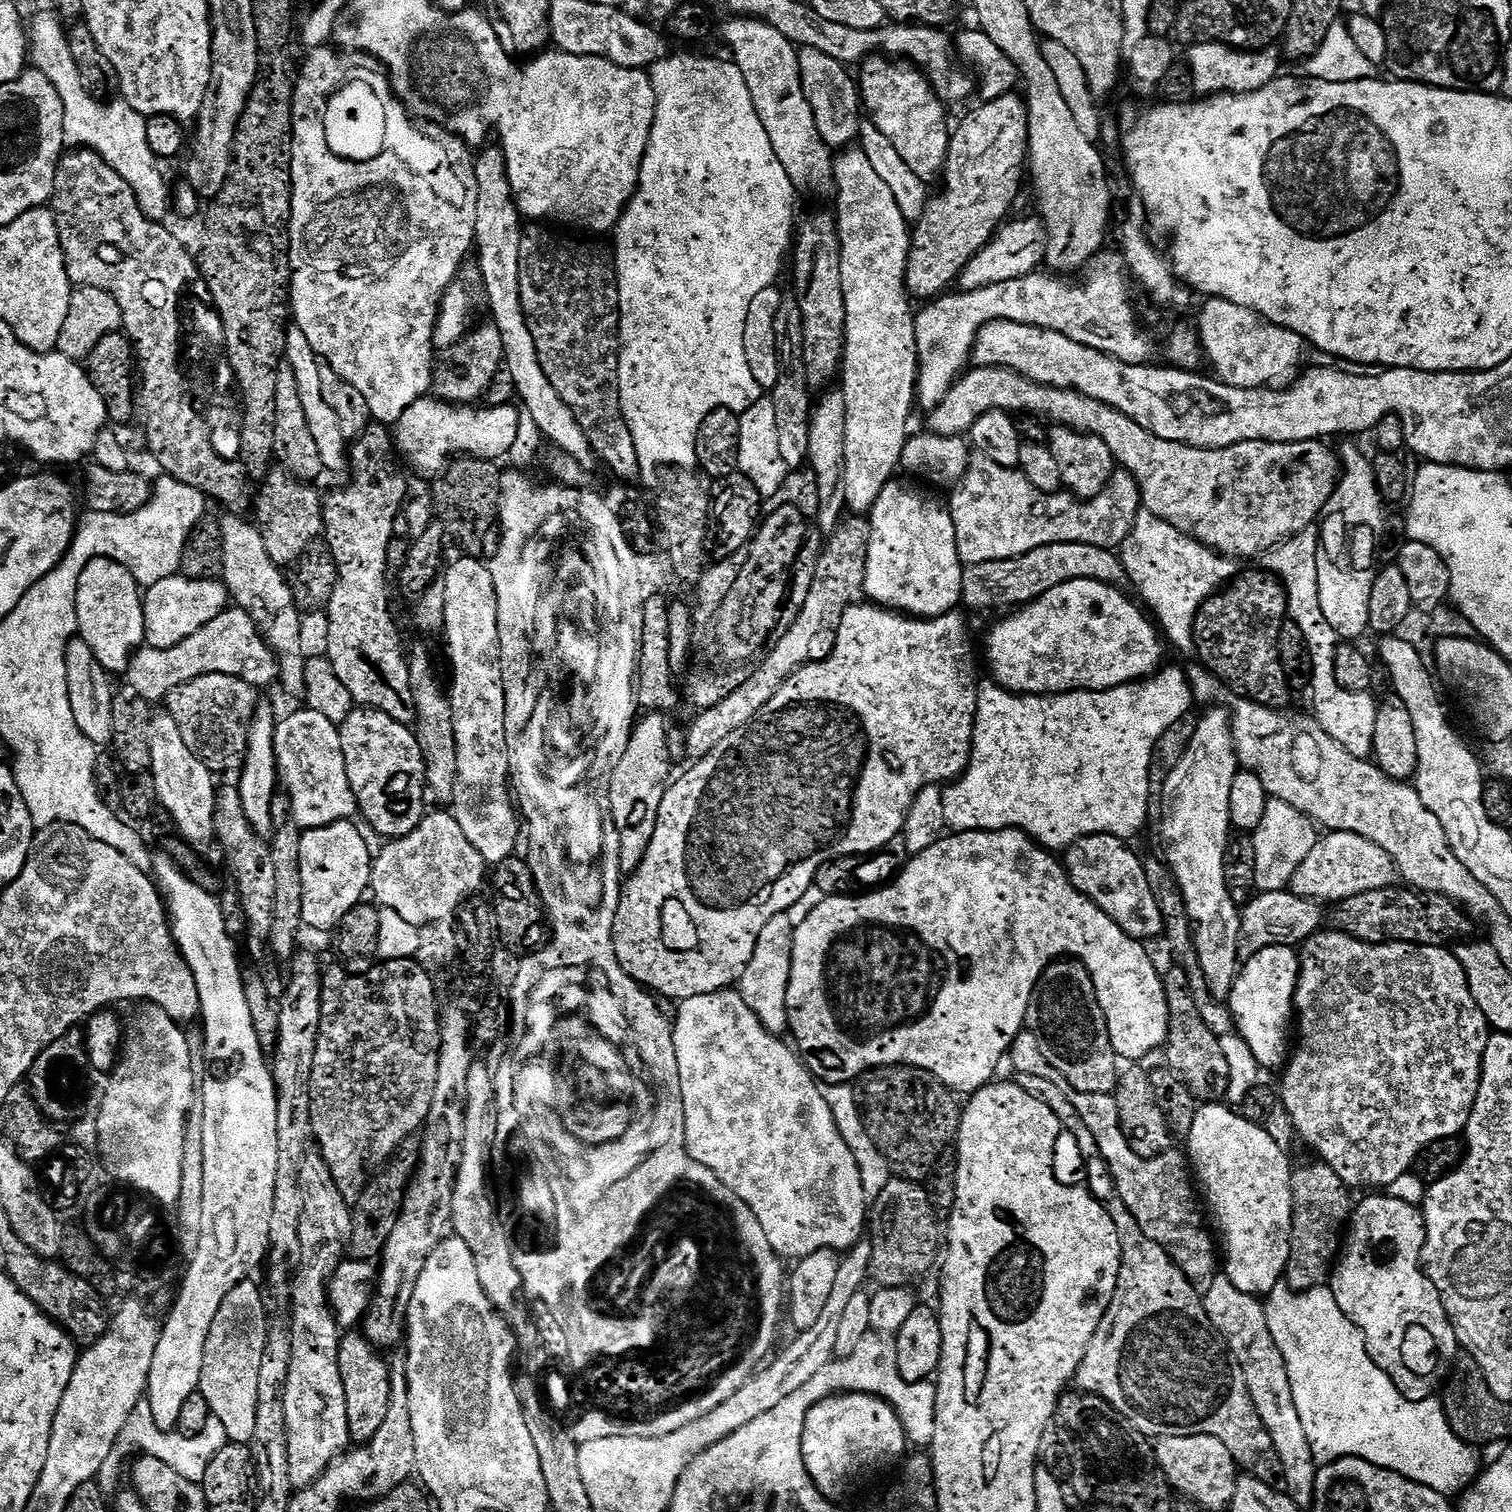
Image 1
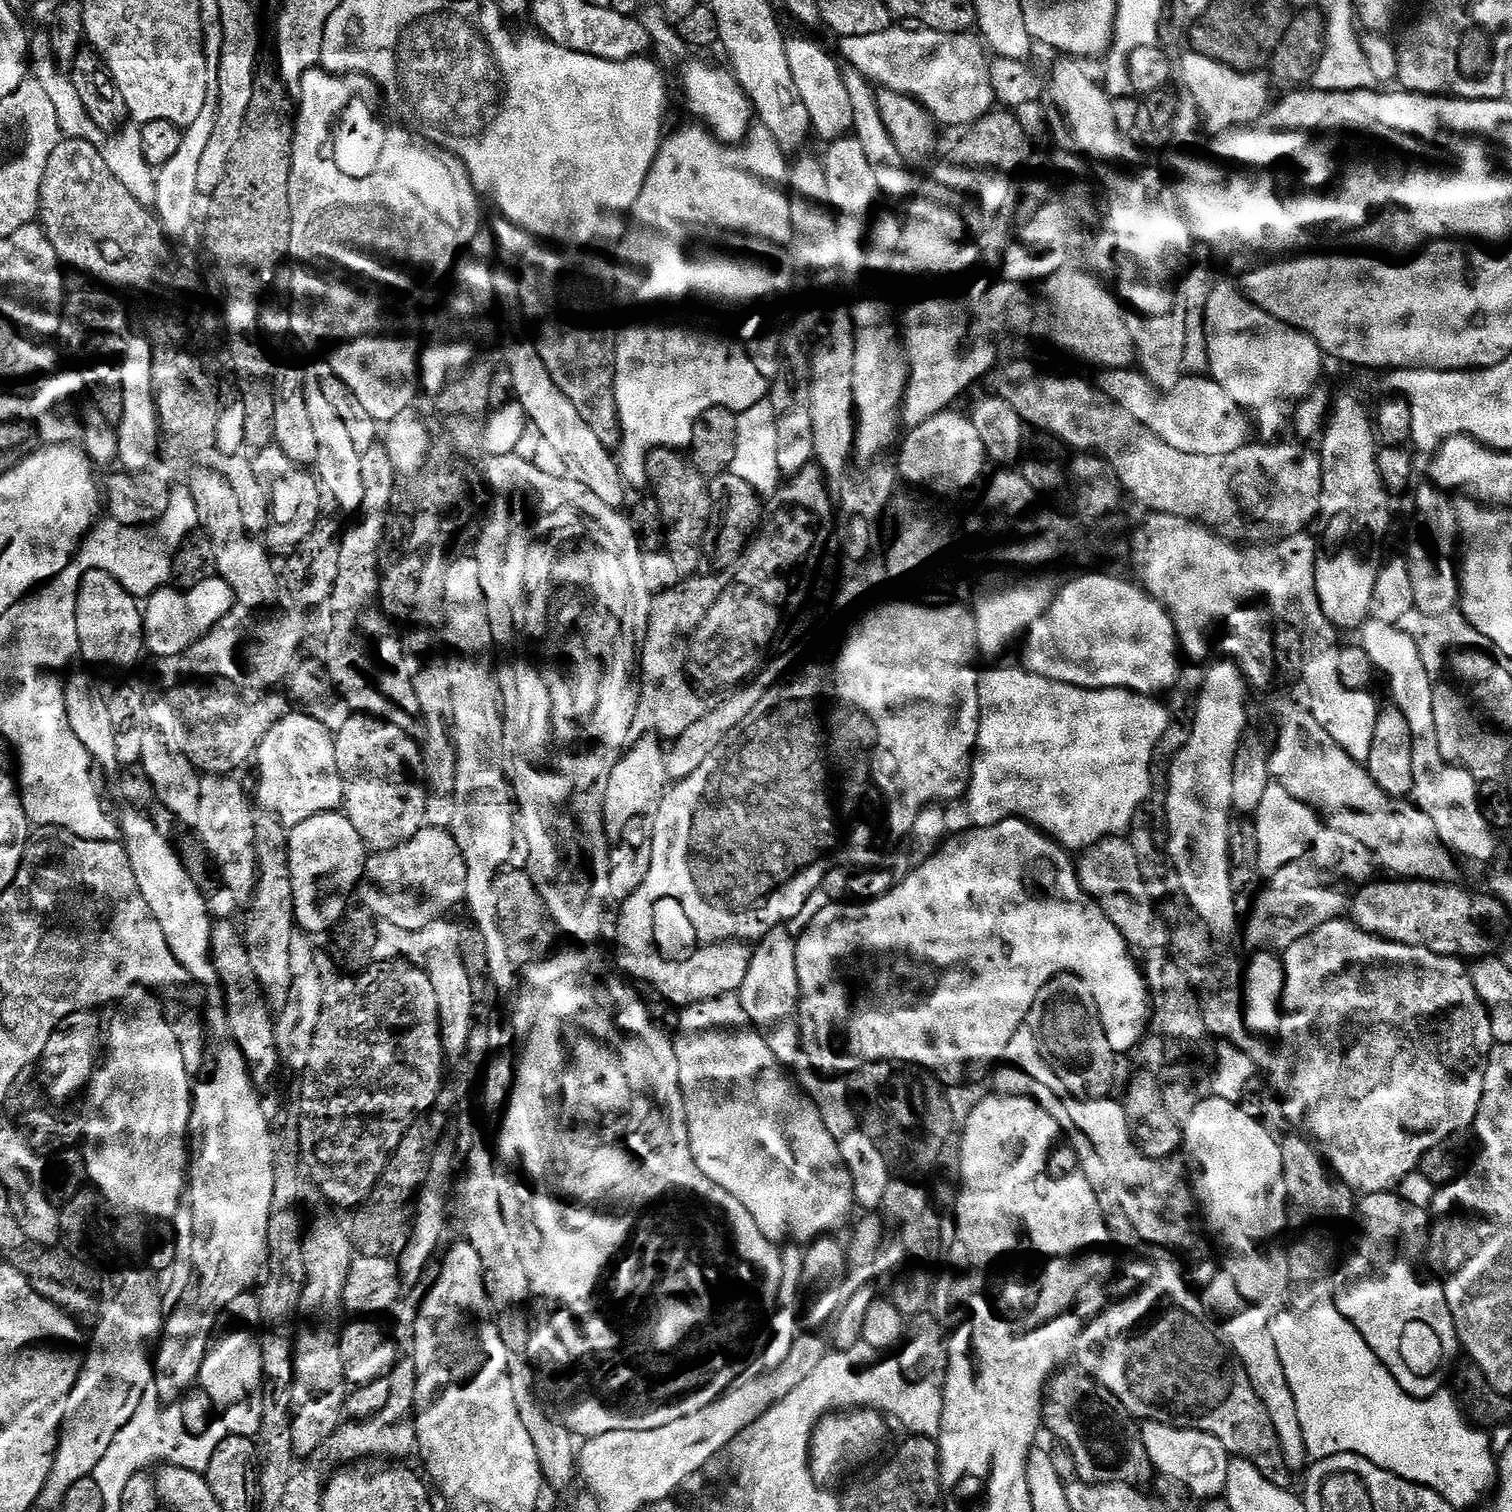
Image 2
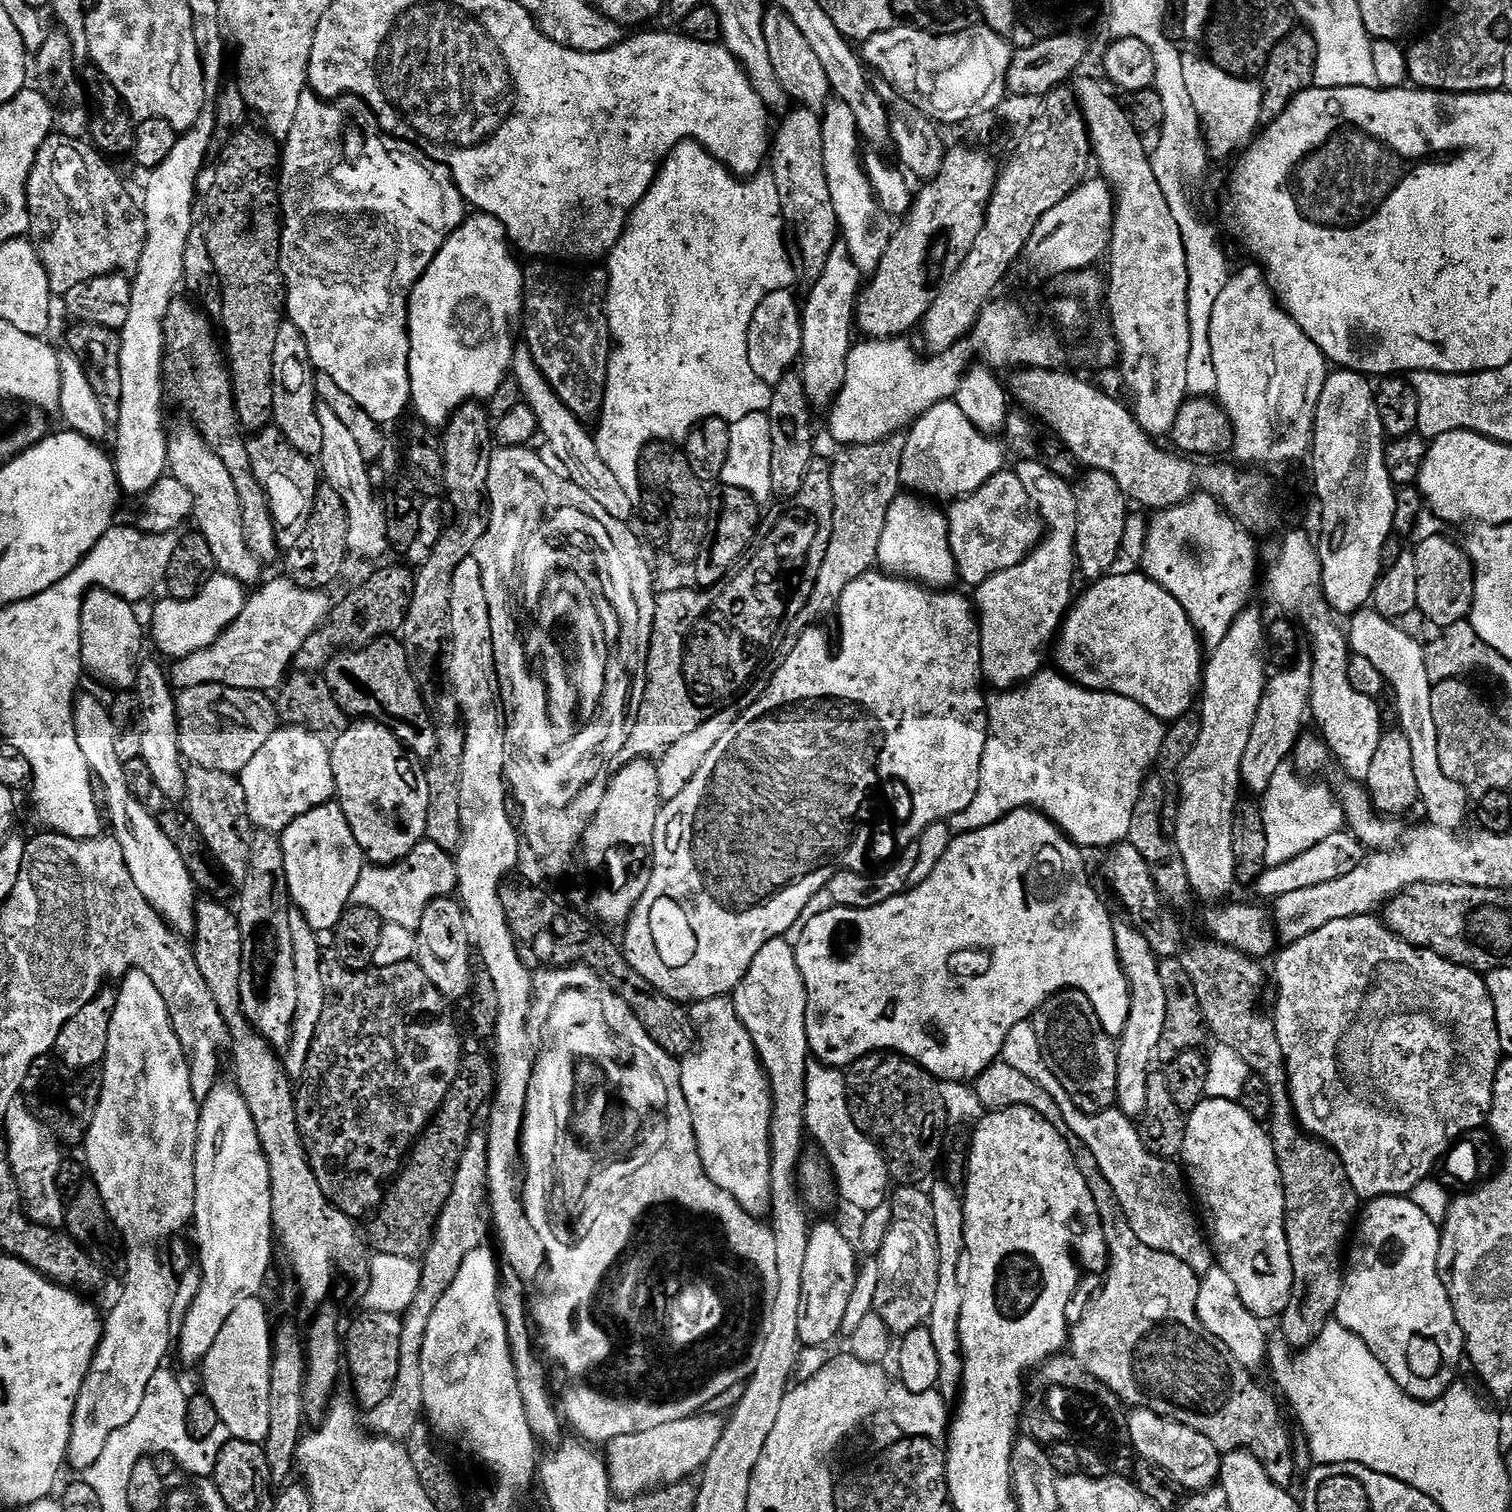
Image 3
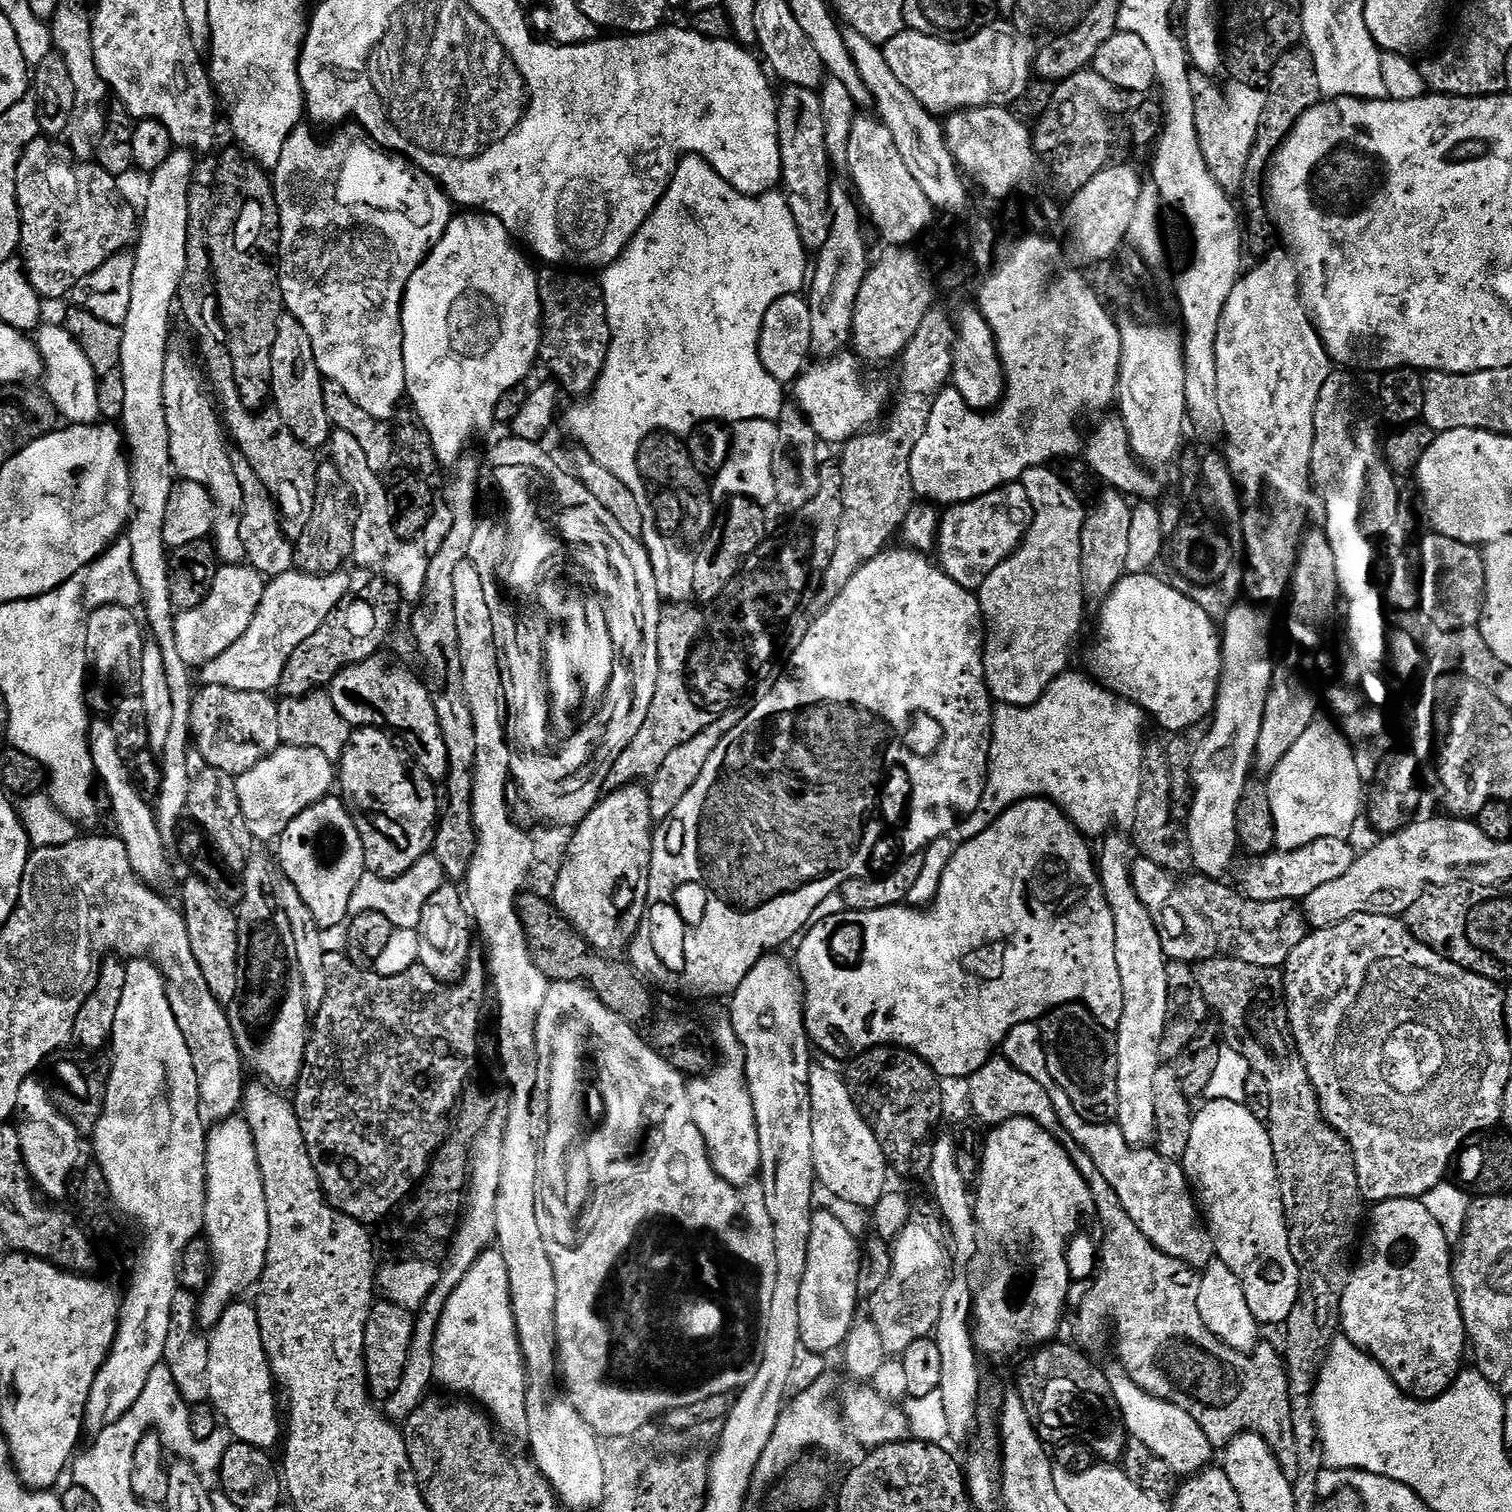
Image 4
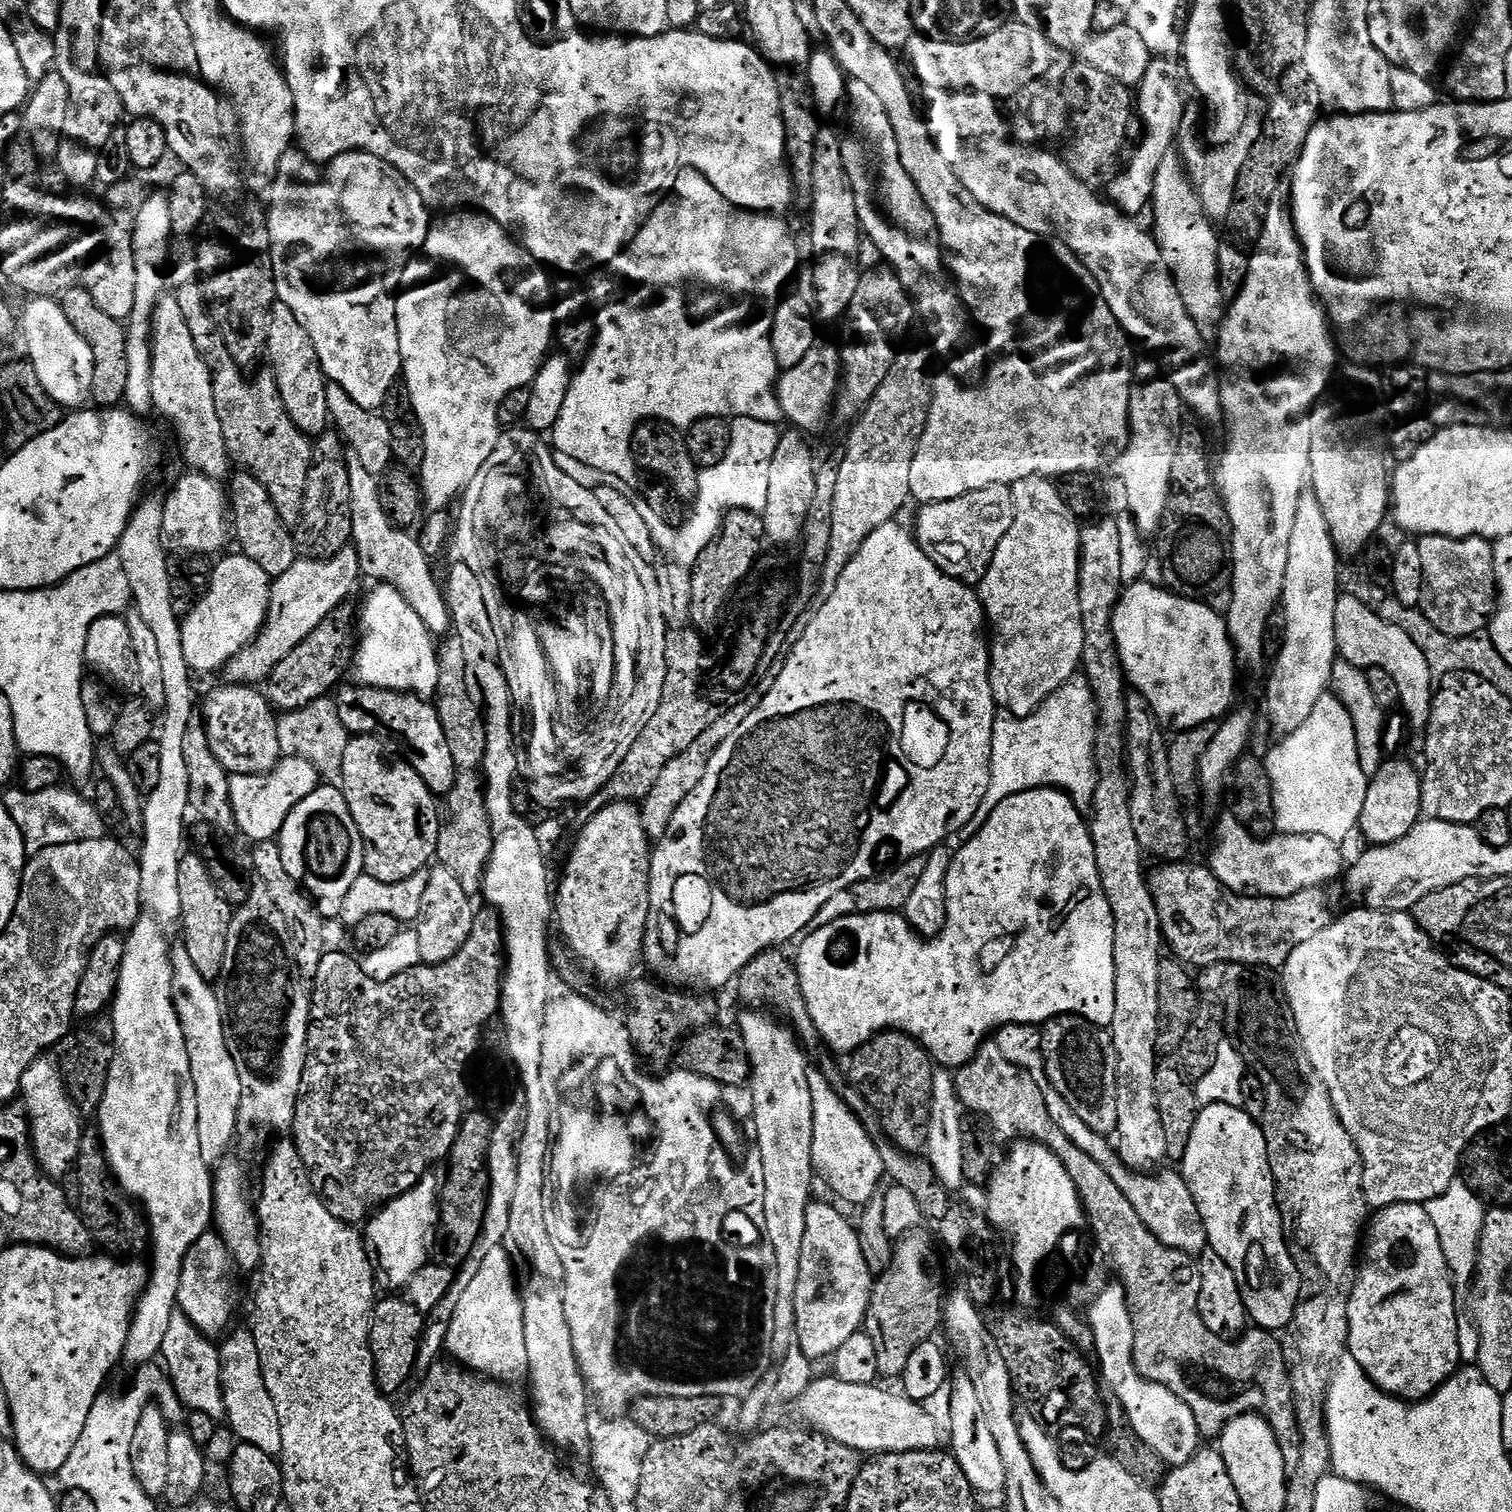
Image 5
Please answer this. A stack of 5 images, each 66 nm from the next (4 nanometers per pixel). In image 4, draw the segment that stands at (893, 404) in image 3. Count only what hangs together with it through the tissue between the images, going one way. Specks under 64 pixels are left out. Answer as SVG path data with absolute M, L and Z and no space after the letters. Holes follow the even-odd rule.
M845 350L813 363L794 381L794 403L808 420L817 441L840 446L881 423L890 404L890 392L888 396L887 386L876 380L864 380L863 370L861 361Z

